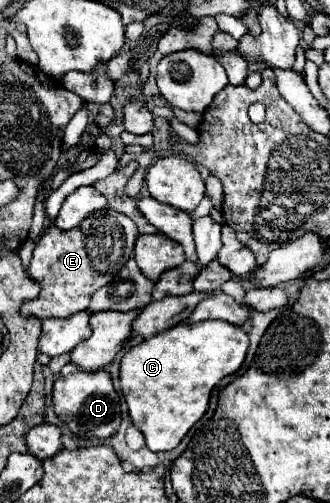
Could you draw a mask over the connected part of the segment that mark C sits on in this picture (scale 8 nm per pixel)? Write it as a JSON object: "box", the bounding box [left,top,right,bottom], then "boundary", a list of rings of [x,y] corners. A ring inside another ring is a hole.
{"box":[120,320,250,452],"boundary":[[[206,320],[178,324],[168,332],[144,340],[126,352],[120,364],[120,386],[130,410],[134,426],[144,434],[152,452],[174,450],[186,432],[208,410],[210,394],[216,384],[240,370],[250,340],[248,334],[234,324],[222,320]]]}

